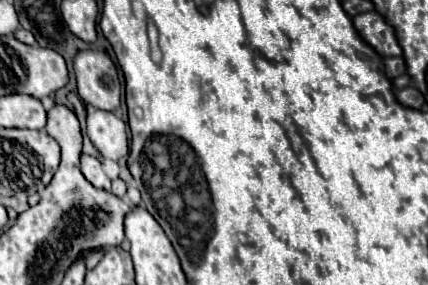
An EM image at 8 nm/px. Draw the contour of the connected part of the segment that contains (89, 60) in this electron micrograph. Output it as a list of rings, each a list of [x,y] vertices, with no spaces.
[[[79,50],[75,56],[75,76],[85,104],[109,112],[119,108],[121,86],[111,58],[97,50]]]

